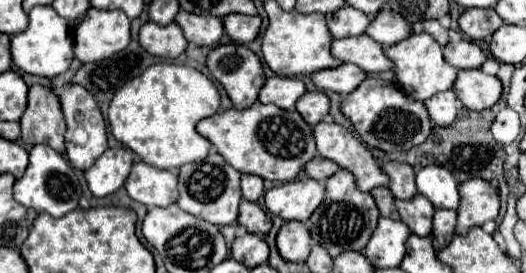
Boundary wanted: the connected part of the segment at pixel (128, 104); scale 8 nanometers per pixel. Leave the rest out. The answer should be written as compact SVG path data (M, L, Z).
M157 63L133 77L115 93L109 105L109 127L117 141L157 169L177 169L191 161L203 161L211 143L195 131L195 125L217 113L221 95L197 69L175 63Z

